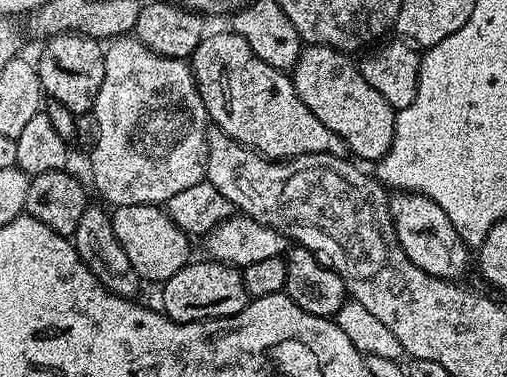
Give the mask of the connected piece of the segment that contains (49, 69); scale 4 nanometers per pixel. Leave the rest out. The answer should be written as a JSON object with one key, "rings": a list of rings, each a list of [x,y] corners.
{"rings":[[[64,32],[61,36],[51,36],[45,41],[42,53],[36,59],[38,77],[42,83],[42,91],[47,97],[64,106],[75,114],[91,111],[94,99],[100,90],[100,82],[104,82],[104,58],[106,57],[103,45],[91,36],[79,36],[76,32]]]}

